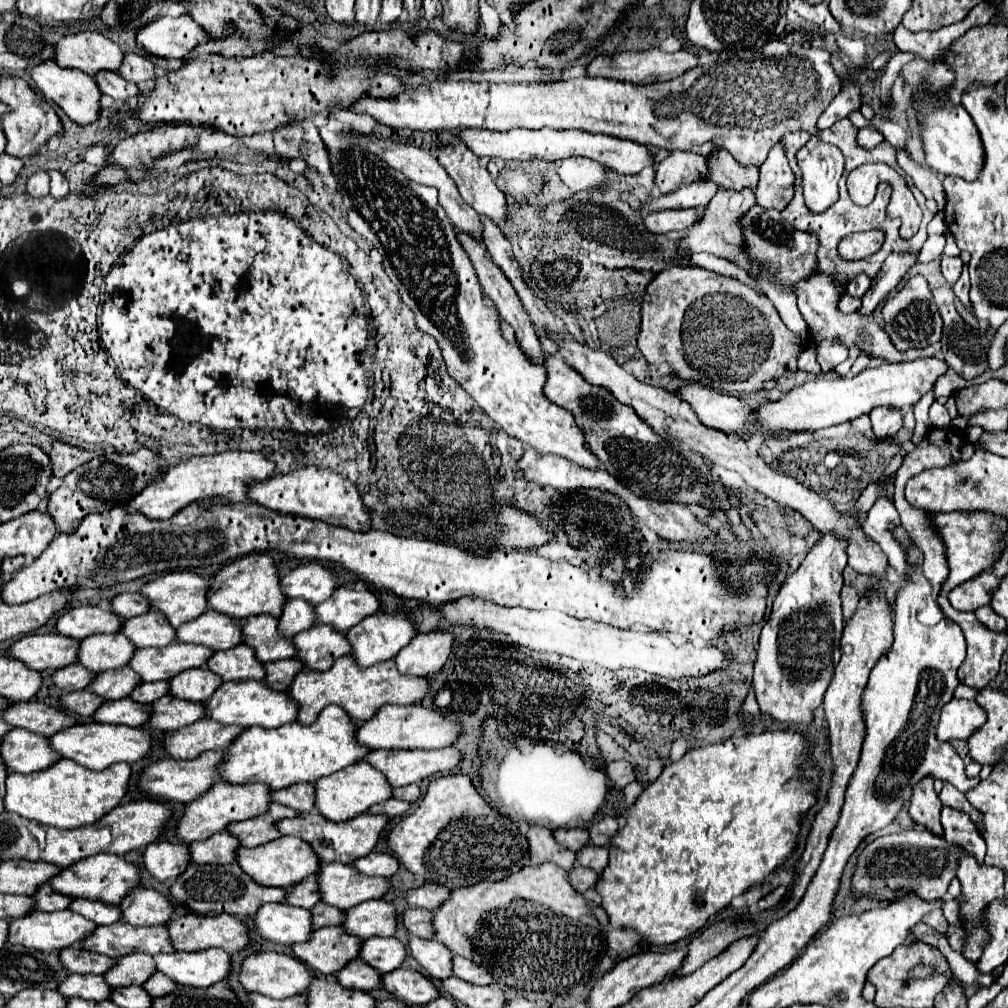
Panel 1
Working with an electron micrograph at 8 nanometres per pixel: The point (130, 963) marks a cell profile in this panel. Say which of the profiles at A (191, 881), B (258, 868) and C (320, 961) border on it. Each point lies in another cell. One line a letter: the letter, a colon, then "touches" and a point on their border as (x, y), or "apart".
A: apart
B: apart
C: apart

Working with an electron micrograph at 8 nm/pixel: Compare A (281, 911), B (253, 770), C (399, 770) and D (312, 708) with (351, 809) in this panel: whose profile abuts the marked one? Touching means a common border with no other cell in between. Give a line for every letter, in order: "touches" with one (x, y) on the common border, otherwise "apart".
A: apart
B: touches (338, 770)
C: touches (379, 772)
D: apart

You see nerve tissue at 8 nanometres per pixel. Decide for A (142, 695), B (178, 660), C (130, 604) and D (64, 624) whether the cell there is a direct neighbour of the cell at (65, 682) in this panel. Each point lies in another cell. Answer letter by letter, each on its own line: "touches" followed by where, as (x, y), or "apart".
A: apart
B: apart
C: apart
D: apart

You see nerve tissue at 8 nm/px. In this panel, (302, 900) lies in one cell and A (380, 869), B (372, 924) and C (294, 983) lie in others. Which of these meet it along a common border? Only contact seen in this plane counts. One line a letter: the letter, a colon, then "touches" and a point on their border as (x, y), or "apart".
A: apart
B: apart
C: apart

